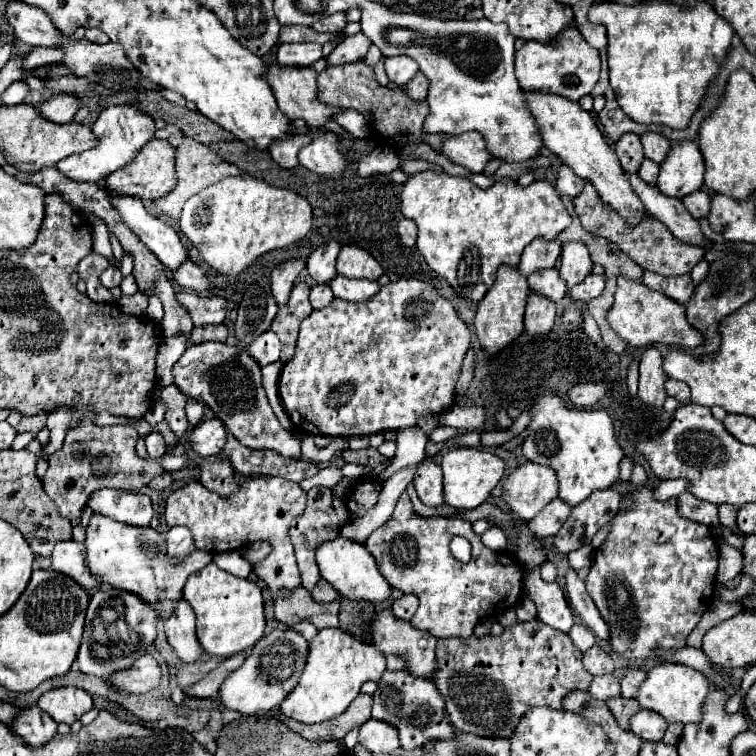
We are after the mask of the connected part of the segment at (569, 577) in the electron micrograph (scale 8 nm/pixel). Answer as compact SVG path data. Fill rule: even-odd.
M572 567L566 573L566 589L568 589L570 603L578 611L580 619L584 621L584 625L590 627L596 633L596 637L600 637L602 641L610 641L610 627L608 627L608 623L602 619L602 615L596 609L592 597L588 597L588 593L584 589L584 581L580 581L576 577L576 571Z

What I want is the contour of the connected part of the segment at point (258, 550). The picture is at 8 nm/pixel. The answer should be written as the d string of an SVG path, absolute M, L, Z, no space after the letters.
M258 541L258 543L252 545L252 549L250 549L250 547L246 549L244 559L248 559L250 563L258 563L258 561L262 561L264 557L268 557L270 551L272 551L272 545L270 545L268 541Z

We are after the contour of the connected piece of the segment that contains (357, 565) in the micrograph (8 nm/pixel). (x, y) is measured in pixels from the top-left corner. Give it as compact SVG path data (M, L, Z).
M336 535L330 541L322 541L316 547L316 561L318 561L322 577L330 585L334 585L342 597L356 599L356 601L358 599L368 599L372 603L384 601L384 599L390 597L392 589L390 589L388 581L380 575L378 565L374 561L374 557L368 553L368 549L358 541L352 541L344 535Z

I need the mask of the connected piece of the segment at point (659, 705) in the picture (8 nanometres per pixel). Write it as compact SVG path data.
M658 663L648 669L646 679L638 687L636 701L640 703L642 709L660 713L668 723L686 725L692 721L700 721L700 705L708 695L708 691L710 691L708 681L704 681L704 677L700 677L700 673L696 673L692 667L678 663Z

